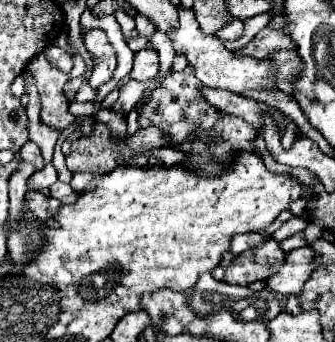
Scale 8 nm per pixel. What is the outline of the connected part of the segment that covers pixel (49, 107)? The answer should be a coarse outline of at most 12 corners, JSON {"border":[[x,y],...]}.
{"border":[[39,54],[27,68],[41,96],[41,120],[55,130],[71,126],[63,84],[83,76],[85,62],[55,70]]}

